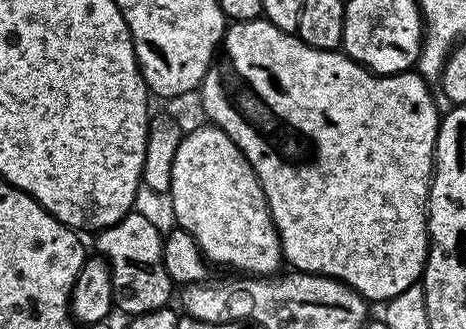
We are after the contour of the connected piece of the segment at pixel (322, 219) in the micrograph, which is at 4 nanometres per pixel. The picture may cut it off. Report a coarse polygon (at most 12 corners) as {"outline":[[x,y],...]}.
{"outline":[[265,17],[202,107],[295,272],[426,268],[440,110]]}

